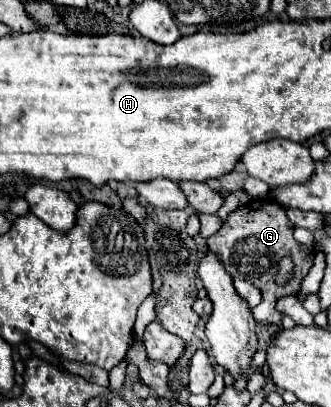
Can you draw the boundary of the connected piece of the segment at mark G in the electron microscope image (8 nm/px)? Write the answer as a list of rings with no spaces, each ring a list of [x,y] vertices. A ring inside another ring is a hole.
[[[255,200],[231,212],[227,220],[223,222],[223,226],[219,228],[219,232],[207,240],[207,246],[209,250],[217,252],[223,266],[233,278],[243,278],[261,290],[263,300],[257,308],[253,308],[253,318],[257,322],[269,322],[277,326],[281,324],[281,314],[275,310],[275,302],[281,296],[297,294],[303,278],[307,276],[307,272],[311,270],[315,262],[315,250],[299,244],[293,238],[293,224],[287,220],[283,206],[277,202],[265,202],[265,200]],[[283,256],[291,256],[295,260],[295,276],[291,284],[285,284],[285,288],[279,288],[273,280],[273,274],[275,274],[275,264],[279,264]]]

